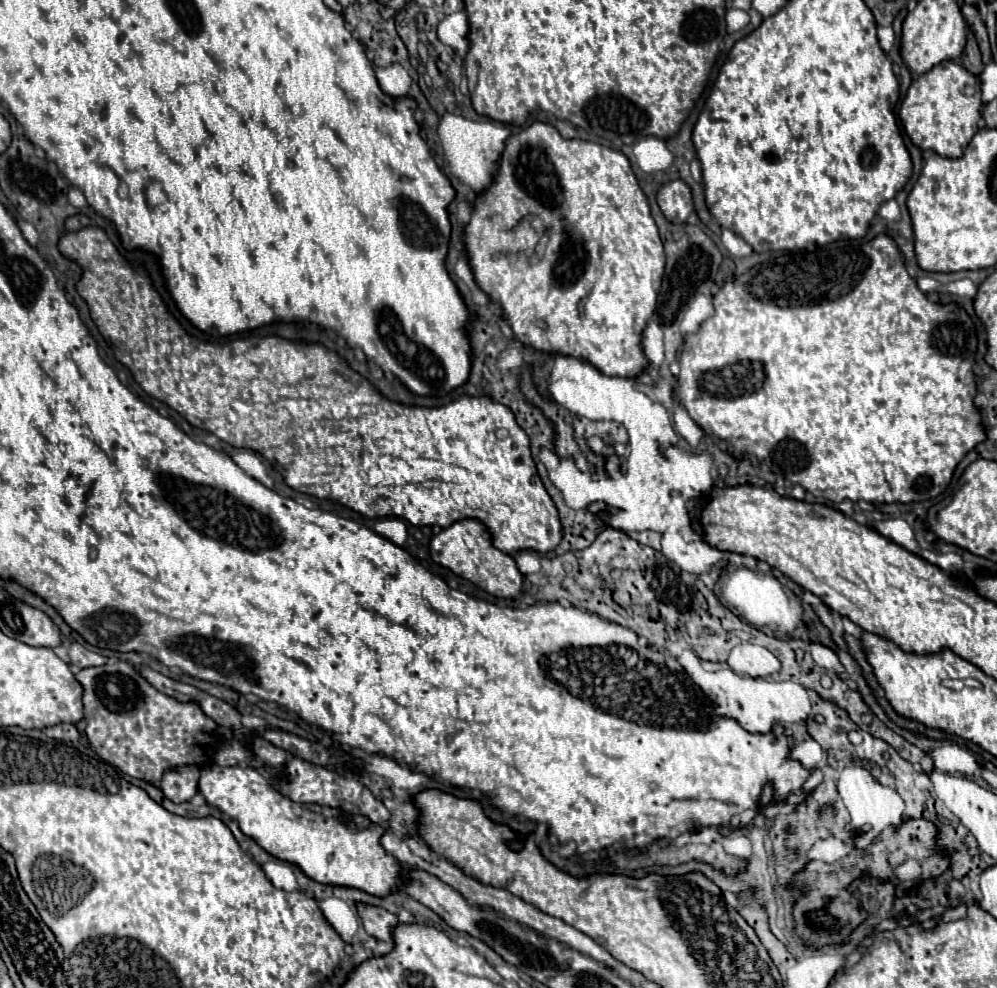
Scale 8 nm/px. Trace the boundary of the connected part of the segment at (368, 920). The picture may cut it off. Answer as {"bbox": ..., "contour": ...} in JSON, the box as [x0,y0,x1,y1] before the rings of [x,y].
{"bbox":[358,904,400,944],"contour":[[[358,904],[358,914],[364,922],[364,930],[372,938],[394,944],[392,932],[394,932],[394,926],[400,924],[396,914],[384,910],[384,908],[372,908],[372,906],[364,906],[364,904]]]}

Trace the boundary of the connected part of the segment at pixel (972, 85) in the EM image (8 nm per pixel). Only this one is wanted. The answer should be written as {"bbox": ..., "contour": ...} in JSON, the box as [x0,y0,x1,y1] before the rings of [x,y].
{"bbox":[900,62,980,158],"contour":[[[940,62],[912,82],[900,106],[900,122],[920,150],[934,150],[946,158],[960,158],[980,126],[980,80],[962,64]]]}

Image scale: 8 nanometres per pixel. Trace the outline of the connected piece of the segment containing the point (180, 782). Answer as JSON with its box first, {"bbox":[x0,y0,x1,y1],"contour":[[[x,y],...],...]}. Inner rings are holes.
{"bbox":[160,766,198,802],"contour":[[[178,766],[178,770],[168,770],[162,776],[160,790],[172,802],[188,802],[198,792],[198,766]]]}

